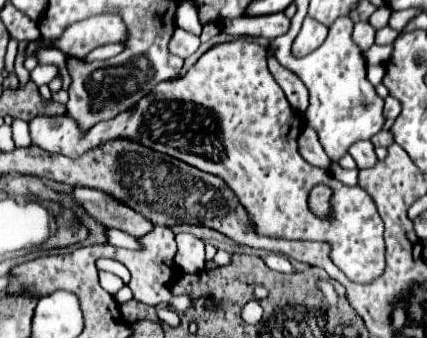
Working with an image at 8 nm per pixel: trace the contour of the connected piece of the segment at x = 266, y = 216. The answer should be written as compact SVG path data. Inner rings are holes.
M237 39L231 43L215 45L209 49L183 77L163 81L155 85L133 109L119 113L109 121L93 125L89 131L83 131L73 117L63 115L35 115L29 121L31 139L35 145L43 147L49 153L61 153L67 157L83 155L87 149L97 147L99 143L127 137L163 151L175 159L181 159L201 171L221 177L237 195L239 203L245 207L255 233L275 239L307 239L321 241L331 245L331 261L355 283L371 283L385 271L385 243L383 243L383 221L379 219L377 205L361 187L347 187L327 171L311 167L297 151L297 137L303 131L301 117L291 109L285 99L283 89L277 85L273 75L267 69L265 49L253 41ZM315 185L331 187L331 219L321 219L309 209L309 193Z

